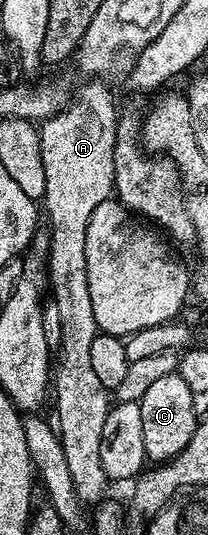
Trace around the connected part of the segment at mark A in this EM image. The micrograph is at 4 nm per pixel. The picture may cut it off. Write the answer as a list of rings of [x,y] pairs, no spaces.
[[[84,88],[80,93],[73,95],[65,104],[61,112],[57,112],[50,120],[43,121],[39,125],[40,145],[42,146],[42,166],[46,169],[46,190],[44,191],[44,199],[42,201],[42,212],[48,215],[48,225],[46,231],[48,234],[48,255],[46,257],[46,284],[50,289],[50,302],[54,306],[58,306],[59,325],[61,326],[61,344],[60,348],[54,352],[54,396],[56,392],[56,420],[55,427],[58,429],[59,440],[61,442],[62,451],[66,458],[66,463],[70,468],[70,476],[73,478],[74,490],[77,498],[84,506],[95,506],[105,499],[104,492],[110,487],[110,481],[106,470],[102,470],[102,426],[106,422],[106,414],[110,407],[109,389],[102,386],[102,381],[94,374],[94,366],[90,366],[90,346],[94,342],[94,338],[98,335],[98,329],[94,320],[94,307],[90,302],[89,285],[86,280],[86,228],[90,223],[90,216],[94,213],[102,202],[113,199],[116,183],[114,182],[114,146],[116,145],[116,125],[118,123],[118,111],[116,112],[116,104],[112,101],[112,94],[106,88]]]

